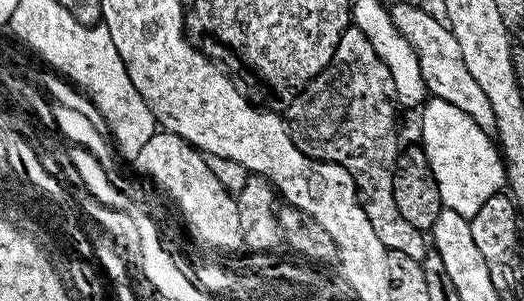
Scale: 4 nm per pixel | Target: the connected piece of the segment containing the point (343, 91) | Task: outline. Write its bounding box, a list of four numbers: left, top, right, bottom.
[283,26,427,260]

